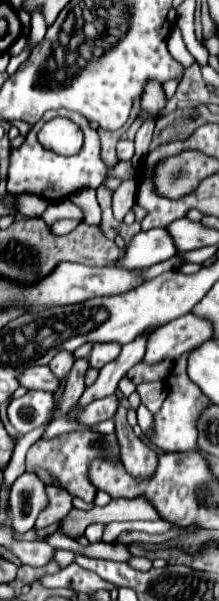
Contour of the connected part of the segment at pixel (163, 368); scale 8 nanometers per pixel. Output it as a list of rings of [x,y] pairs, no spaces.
[[[162,360],[158,364],[146,364],[146,362],[140,362],[136,364],[134,368],[130,368],[126,372],[126,378],[132,380],[136,386],[142,384],[142,382],[164,382],[172,370],[176,360]]]

